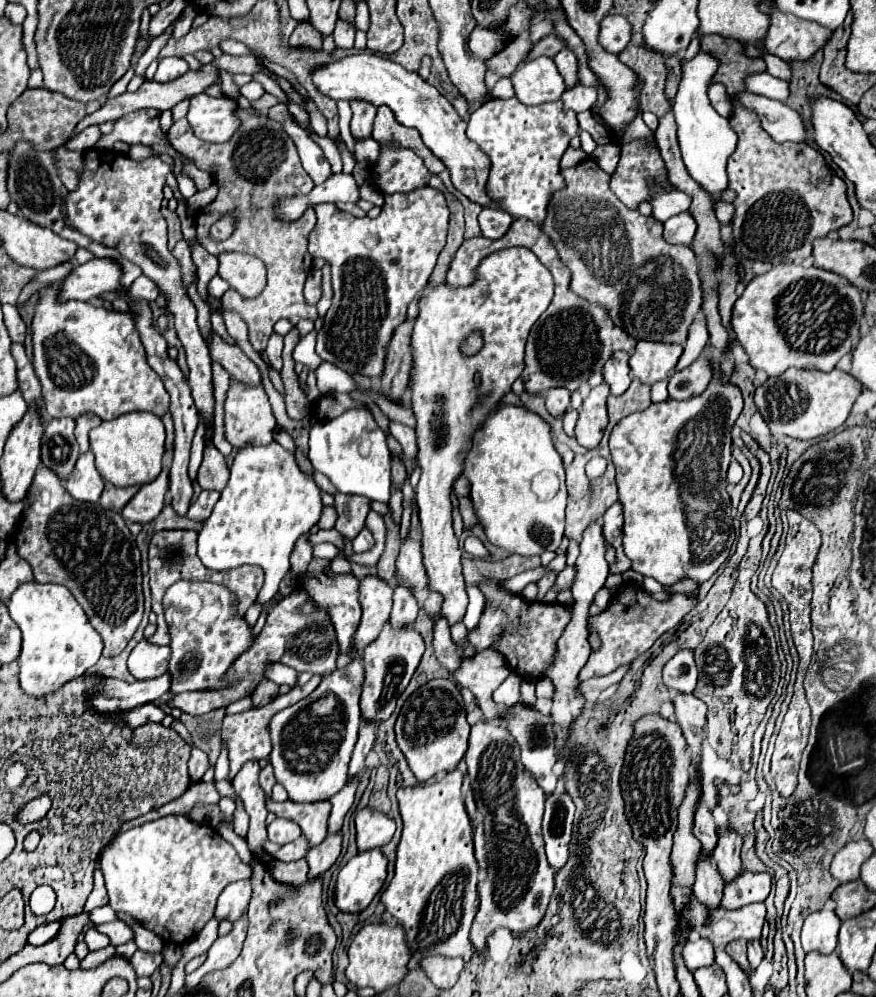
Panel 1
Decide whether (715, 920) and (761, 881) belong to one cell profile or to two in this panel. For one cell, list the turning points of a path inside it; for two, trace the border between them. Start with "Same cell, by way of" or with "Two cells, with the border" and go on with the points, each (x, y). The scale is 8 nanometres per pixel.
Two cells, with the border (721, 907), (723, 907), (723, 909), (728, 910), (737, 910), (741, 907), (746, 907), (747, 905), (753, 903), (764, 902)

